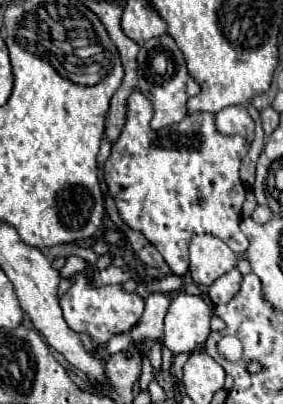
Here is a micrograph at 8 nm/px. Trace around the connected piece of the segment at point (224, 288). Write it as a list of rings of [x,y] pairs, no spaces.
[[[233,268],[207,288],[207,296],[213,304],[227,304],[233,298],[233,294],[237,294],[239,286],[241,286],[241,272]]]

